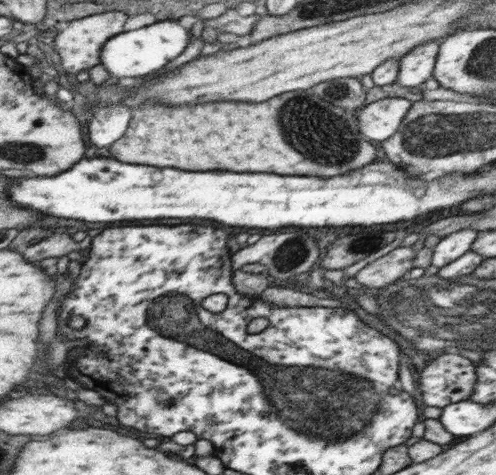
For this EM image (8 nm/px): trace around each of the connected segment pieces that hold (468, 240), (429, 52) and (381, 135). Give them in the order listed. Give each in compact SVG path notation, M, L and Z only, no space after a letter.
M462 228L458 232L449 233L448 236L440 239L433 248L431 265L442 268L453 260L464 256L471 250L472 243L479 234L478 230L471 228Z
M430 40L426 44L418 45L399 60L399 73L396 84L400 86L420 87L431 78L434 62L439 52L441 40Z
M390 97L366 104L358 110L359 131L370 141L382 144L402 126L410 100Z

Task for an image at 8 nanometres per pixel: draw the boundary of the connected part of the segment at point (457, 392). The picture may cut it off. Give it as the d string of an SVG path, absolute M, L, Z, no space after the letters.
M446 352L420 372L416 395L421 405L444 408L446 404L468 400L476 379L472 361L459 353Z

